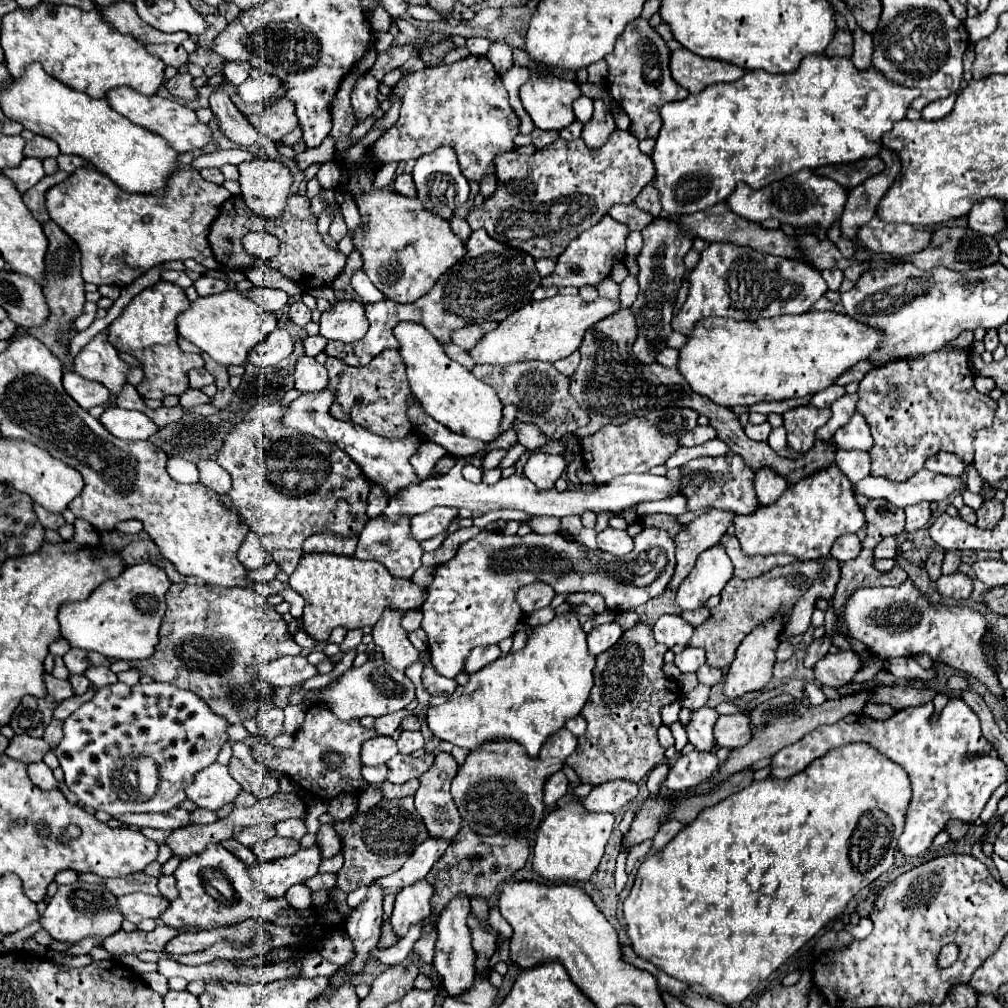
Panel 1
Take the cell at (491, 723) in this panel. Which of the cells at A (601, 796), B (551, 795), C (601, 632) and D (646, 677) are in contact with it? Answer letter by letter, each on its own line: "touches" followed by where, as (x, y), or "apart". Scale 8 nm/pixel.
A: apart
B: apart
C: touches (588, 648)
D: touches (592, 685)

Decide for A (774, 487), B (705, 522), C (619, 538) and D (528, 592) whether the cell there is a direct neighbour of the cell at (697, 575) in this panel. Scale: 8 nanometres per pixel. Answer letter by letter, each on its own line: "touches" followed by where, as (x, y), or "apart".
A: apart
B: touches (694, 564)
C: apart
D: apart

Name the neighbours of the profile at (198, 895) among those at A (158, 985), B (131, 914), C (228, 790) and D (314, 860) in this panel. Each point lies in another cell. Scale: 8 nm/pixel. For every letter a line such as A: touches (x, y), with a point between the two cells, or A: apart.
A: apart
B: touches (163, 911)
C: apart
D: touches (261, 889)

